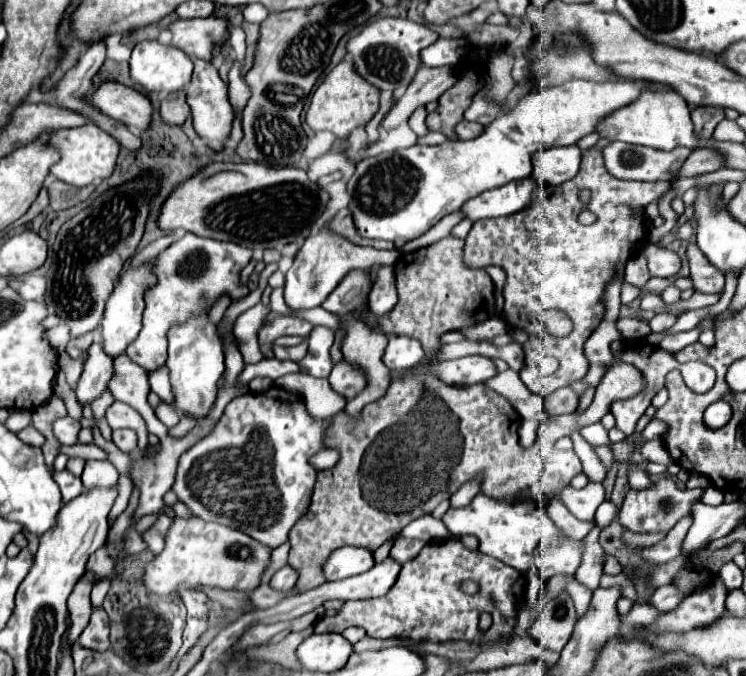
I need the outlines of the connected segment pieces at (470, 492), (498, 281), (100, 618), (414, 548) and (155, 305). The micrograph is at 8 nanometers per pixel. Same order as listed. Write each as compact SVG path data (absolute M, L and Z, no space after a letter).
M473 480L473 482L467 482L465 486L461 486L461 488L449 498L451 508L459 508L459 506L465 508L465 506L469 506L475 494L479 494L479 480Z
M487 266L485 272L489 272L489 276L491 276L491 280L493 280L495 288L497 288L497 292L501 292L503 286L505 286L505 272L499 266Z
M101 606L93 608L91 620L89 620L87 628L83 630L83 634L79 636L79 644L83 648L91 648L91 650L99 650L99 652L109 648L109 618Z
M401 538L401 540L397 540L397 542L393 544L393 548L391 548L391 558L397 560L399 564L405 564L407 560L413 560L413 558L421 552L423 546L425 546L425 544L423 544L421 540L405 540L405 538Z
M185 234L177 242L173 242L167 250L163 250L155 260L157 284L145 294L145 312L143 312L143 328L133 344L127 346L127 356L143 366L145 370L153 370L165 364L167 358L167 330L173 322L183 322L199 308L203 308L201 296L207 294L217 300L219 294L227 292L231 300L239 300L249 294L247 288L239 286L239 272L251 262L253 250L243 248L235 242L219 242L213 238L199 238L195 234Z

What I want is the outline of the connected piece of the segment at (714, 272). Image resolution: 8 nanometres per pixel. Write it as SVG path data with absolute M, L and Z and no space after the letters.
M697 244L687 246L687 258L689 258L689 266L691 266L691 280L693 280L693 286L697 292L707 292L707 294L723 292L723 284L725 284L723 272L719 272L717 268L713 268L709 264L707 256L703 256L703 252L699 252Z

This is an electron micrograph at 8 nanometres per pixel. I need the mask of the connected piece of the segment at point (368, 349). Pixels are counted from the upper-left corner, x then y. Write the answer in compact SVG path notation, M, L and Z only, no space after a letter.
M353 318L345 320L343 326L345 326L345 330L347 330L347 336L345 336L345 340L343 340L341 352L343 352L343 356L345 356L351 364L357 364L357 366L367 374L367 378L369 378L365 390L363 390L361 394L357 394L353 400L349 400L347 406L345 406L345 414L347 414L351 420L359 420L363 406L369 404L369 402L373 402L373 400L379 400L379 398L387 392L387 388L389 388L389 374L391 374L391 372L389 372L389 368L385 368L385 364L381 362L381 356L383 356L385 346L387 346L387 336L385 336L383 332L379 332L379 330L371 330L367 324L363 324L361 320L353 320Z

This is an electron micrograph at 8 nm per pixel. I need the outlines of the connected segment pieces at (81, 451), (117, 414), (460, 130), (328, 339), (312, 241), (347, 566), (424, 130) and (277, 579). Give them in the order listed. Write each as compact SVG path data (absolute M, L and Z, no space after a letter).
M75 444L75 446L61 446L61 450L59 450L61 454L65 454L65 456L69 456L69 458L73 458L73 456L77 456L77 458L83 458L83 460L103 460L103 458L107 458L107 454L101 450L101 448L97 448L95 444Z
M115 400L115 402L107 408L105 418L107 418L107 422L109 422L111 428L117 428L117 424L125 424L125 428L135 430L135 432L139 434L139 448L141 448L141 450L145 450L145 448L149 446L145 422L143 422L141 414L139 414L135 408L131 408L129 404Z
M463 120L463 122L459 122L455 126L455 132L457 132L457 138L459 140L471 140L471 138L475 138L475 136L479 136L483 132L483 126L481 124L475 124L475 122Z
M315 326L313 332L309 334L309 350L305 358L297 362L299 368L307 370L307 374L313 378L327 378L333 368L329 354L331 344L333 344L333 330L325 326Z
M321 228L317 236L309 236L301 250L297 252L293 266L289 268L285 276L285 304L291 312L295 310L307 310L321 306L327 294L335 290L335 286L351 272L351 270L367 270L373 264L385 264L391 266L399 258L397 250L375 250L375 248L363 248L347 242L341 236L335 236L327 232L327 228Z
M343 546L337 548L329 560L323 566L323 574L327 582L333 580L343 580L349 576L363 574L373 568L373 552L367 548L357 548L357 546Z
M419 108L419 112L411 114L411 118L409 118L409 126L411 126L411 130L413 130L417 136L429 134L429 128L427 128L427 124L425 124L425 118L427 118L425 108Z
M287 564L287 566L283 566L283 568L281 568L273 578L271 578L271 586L277 588L277 590L289 590L289 588L295 586L297 578L299 578L297 570L291 568L291 566Z

